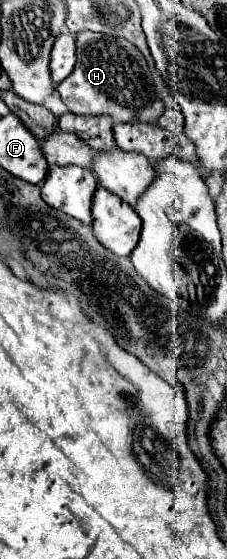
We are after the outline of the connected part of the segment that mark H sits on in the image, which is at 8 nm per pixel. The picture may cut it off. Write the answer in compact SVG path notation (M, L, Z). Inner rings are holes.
M94 31L76 33L76 65L74 71L58 85L58 93L72 113L108 113L114 123L156 123L164 111L164 105L154 91L146 59L138 47L126 39Z

